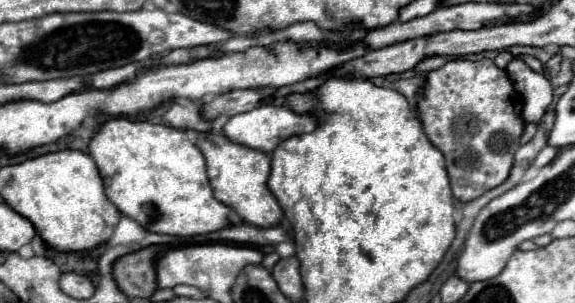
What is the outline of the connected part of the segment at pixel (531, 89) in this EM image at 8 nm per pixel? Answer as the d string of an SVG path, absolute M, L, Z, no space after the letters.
M513 59L507 65L509 77L515 81L517 91L525 99L523 119L525 123L539 123L543 113L553 101L553 85L545 73L535 73L525 65L523 59Z

